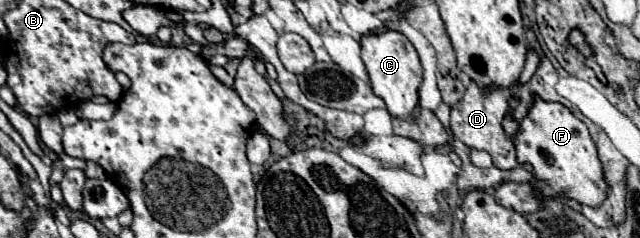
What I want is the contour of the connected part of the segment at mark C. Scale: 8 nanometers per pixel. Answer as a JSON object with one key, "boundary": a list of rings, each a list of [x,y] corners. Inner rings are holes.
{"boundary":[[[381,31],[361,37],[361,59],[367,67],[373,93],[385,101],[387,111],[393,117],[409,117],[419,103],[419,85],[423,67],[413,43],[399,31]]]}

